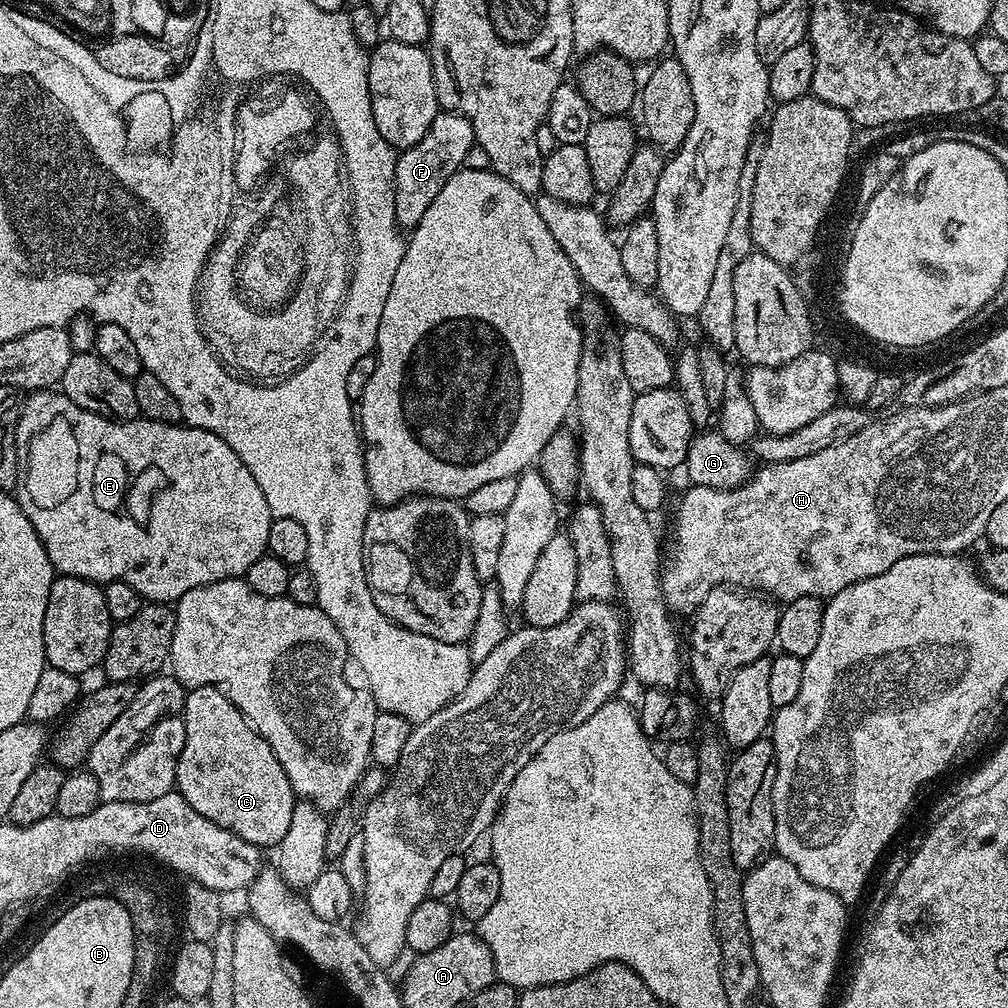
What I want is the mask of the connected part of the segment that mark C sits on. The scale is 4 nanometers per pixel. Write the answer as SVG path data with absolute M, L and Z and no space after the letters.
M193 688L184 697L182 747L176 758L175 787L194 811L242 838L246 844L276 846L286 830L290 830L294 793L286 778L286 770L240 709L235 708L230 698L226 698L218 688Z

